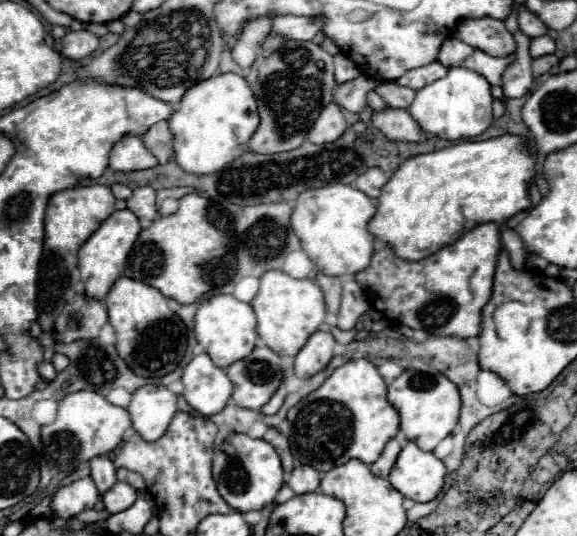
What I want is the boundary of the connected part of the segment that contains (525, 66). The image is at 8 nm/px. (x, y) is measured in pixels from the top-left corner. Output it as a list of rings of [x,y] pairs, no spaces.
[[[517,30],[513,36],[517,42],[517,50],[515,50],[513,62],[503,72],[501,88],[503,88],[505,98],[521,98],[533,84],[533,76],[531,76],[531,60],[533,58],[529,54],[531,38],[525,36],[521,30]]]

